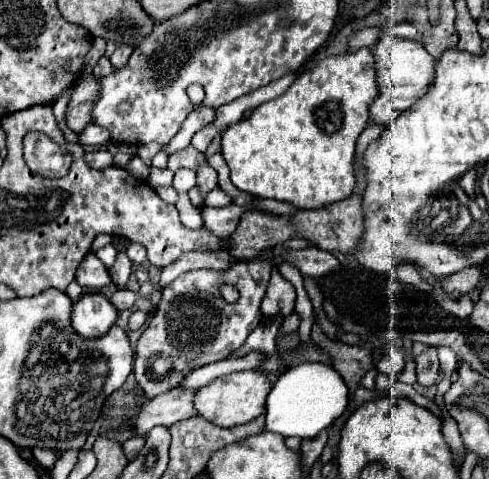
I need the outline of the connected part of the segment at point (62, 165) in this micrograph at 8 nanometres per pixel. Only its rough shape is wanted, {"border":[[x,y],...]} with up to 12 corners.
{"border":[[29,132],[23,158],[34,174],[60,178],[68,158],[44,133]]}

